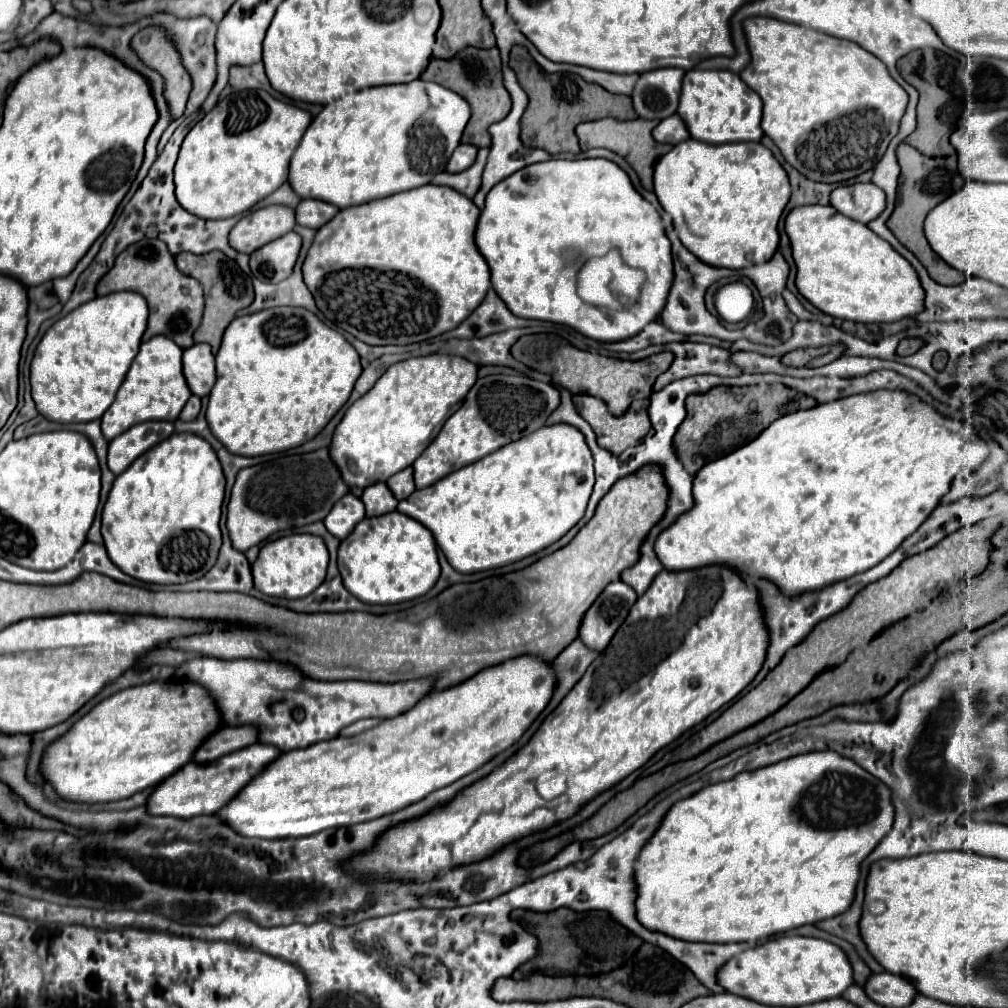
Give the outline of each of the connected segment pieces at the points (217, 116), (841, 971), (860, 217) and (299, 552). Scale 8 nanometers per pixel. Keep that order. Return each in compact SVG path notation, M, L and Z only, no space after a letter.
M241 90L225 96L185 136L175 164L179 204L205 220L231 218L273 194L289 176L289 162L311 114L273 98L265 90Z
M781 936L741 952L719 970L719 984L727 992L771 1006L803 1006L841 996L853 984L853 966L847 954L821 938Z
M853 184L853 186L835 188L831 192L831 206L851 220L869 224L875 216L883 212L883 206L887 206L887 202L879 186Z
M291 534L291 536L283 536L279 540L267 542L261 548L251 570L253 570L255 588L261 594L297 600L297 598L309 596L323 584L323 578L327 574L327 564L329 564L329 552L325 548L325 542L319 536Z

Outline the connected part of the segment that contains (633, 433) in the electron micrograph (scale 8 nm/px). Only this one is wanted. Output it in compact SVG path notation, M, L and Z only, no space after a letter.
M577 394L577 396L573 396L573 404L577 406L579 416L591 424L593 432L597 434L597 444L601 448L609 450L611 454L621 454L625 448L635 446L649 432L649 428L651 428L651 422L649 422L649 416L647 416L647 404L649 404L649 400L635 400L635 402L631 402L631 406L627 408L627 412L621 414L621 416L609 414L605 402L599 400L599 398L595 398L595 396L589 396L589 394Z

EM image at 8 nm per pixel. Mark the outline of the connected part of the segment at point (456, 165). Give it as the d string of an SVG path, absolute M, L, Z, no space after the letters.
M459 144L457 150L455 150L455 154L451 156L451 160L449 160L449 164L447 164L447 170L449 170L449 172L463 172L463 170L467 170L467 168L475 162L477 150L479 150L477 146Z

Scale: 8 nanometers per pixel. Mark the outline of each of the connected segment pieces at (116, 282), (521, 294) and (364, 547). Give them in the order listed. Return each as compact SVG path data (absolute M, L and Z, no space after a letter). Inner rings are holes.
M145 238L127 246L127 250L119 254L115 266L99 280L97 296L105 296L119 290L139 292L149 304L149 322L143 340L149 340L155 334L163 334L181 348L189 348L193 344L193 332L203 316L203 288L195 278L185 276L177 270L165 242Z
M587 158L587 160L547 160L531 164L523 170L517 170L503 182L499 182L487 194L485 208L481 212L475 242L483 258L491 268L491 284L507 308L519 318L547 320L555 324L569 326L579 334L593 338L597 342L615 342L633 338L639 334L647 322L659 318L667 294L673 286L673 256L671 242L665 236L661 216L657 210L633 188L627 172L623 172L615 162L605 158ZM609 248L621 248L623 260L629 266L643 268L647 274L647 284L635 302L635 306L625 308L623 312L613 312L605 308L587 306L575 292L575 264L567 260L569 252L577 252L577 258L601 256Z
M389 512L361 520L339 546L339 572L355 598L371 604L399 604L427 594L441 574L431 532L417 520Z

